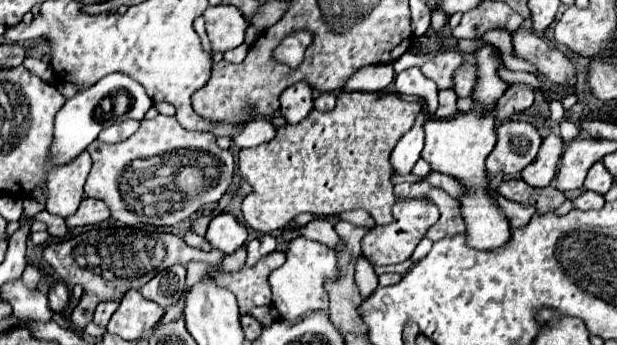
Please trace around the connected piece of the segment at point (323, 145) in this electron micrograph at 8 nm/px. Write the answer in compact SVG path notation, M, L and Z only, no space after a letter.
M339 93L339 101L333 111L319 113L311 111L301 123L285 125L277 129L273 141L241 149L239 153L239 175L249 181L253 191L243 201L243 219L249 227L259 233L271 233L283 229L295 215L313 213L317 217L327 217L341 211L365 209L371 213L377 225L391 223L391 207L397 201L393 193L391 175L391 151L403 133L411 129L417 111L421 109L419 101L403 101L399 95L389 93L383 99L377 99L375 93Z

